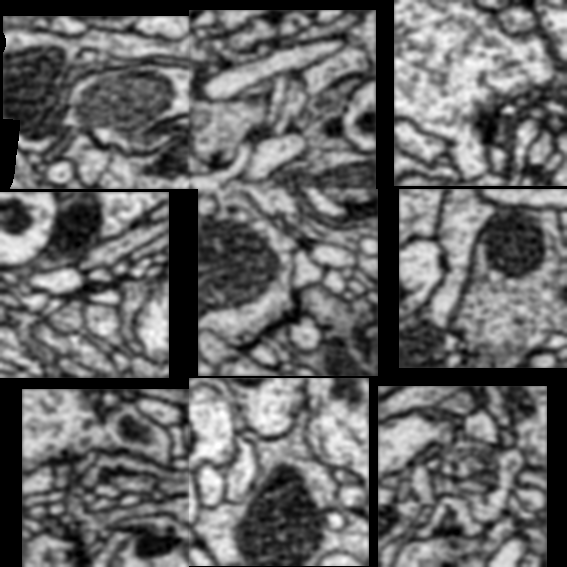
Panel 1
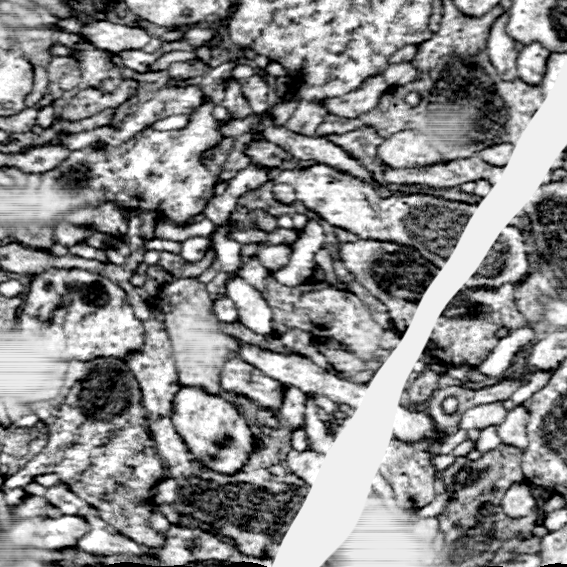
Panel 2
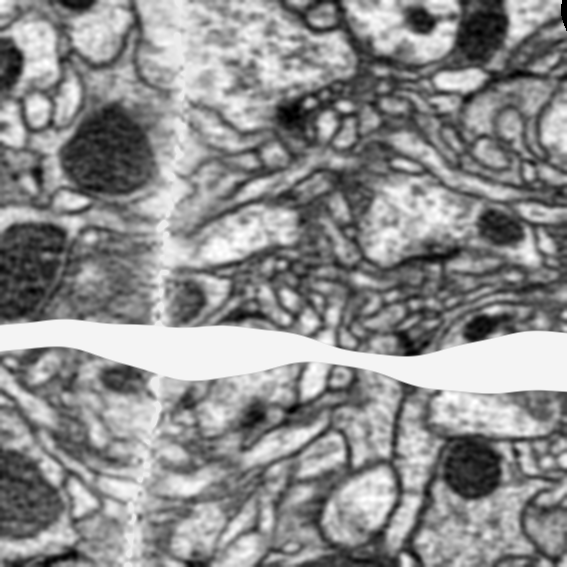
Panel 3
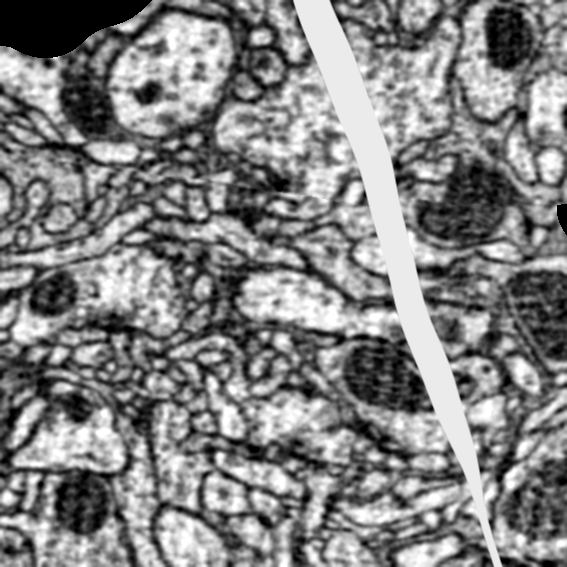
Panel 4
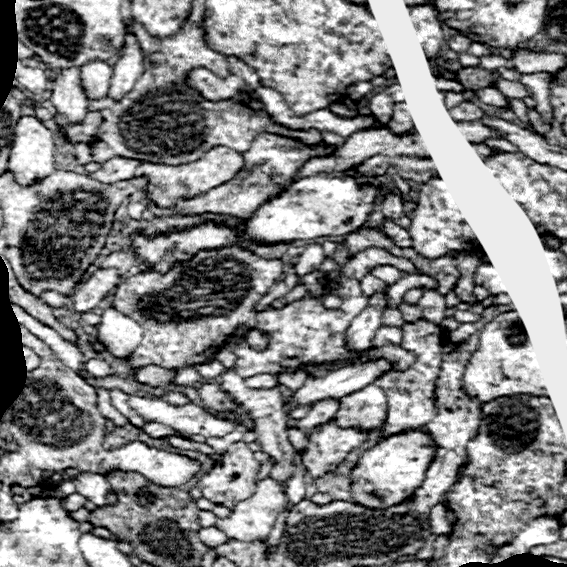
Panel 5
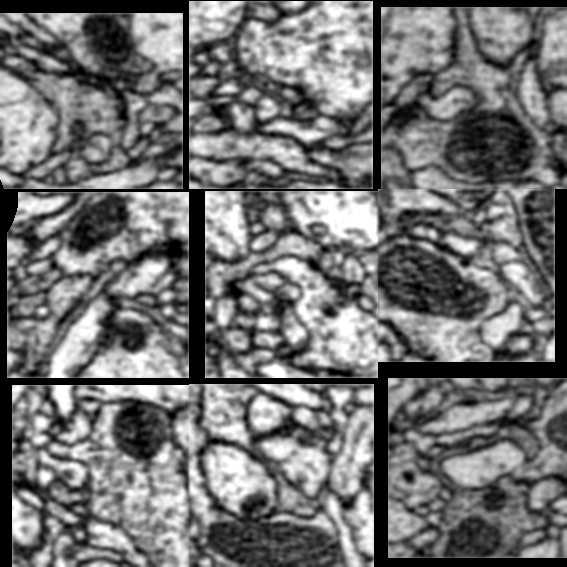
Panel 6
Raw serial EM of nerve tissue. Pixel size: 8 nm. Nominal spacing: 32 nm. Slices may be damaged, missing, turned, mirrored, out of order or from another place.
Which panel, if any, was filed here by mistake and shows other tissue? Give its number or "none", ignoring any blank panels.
none

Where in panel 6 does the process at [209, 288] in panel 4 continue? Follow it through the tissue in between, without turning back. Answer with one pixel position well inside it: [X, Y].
[271, 218]

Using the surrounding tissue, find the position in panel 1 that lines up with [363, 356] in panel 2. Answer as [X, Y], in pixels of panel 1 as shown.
[233, 35]

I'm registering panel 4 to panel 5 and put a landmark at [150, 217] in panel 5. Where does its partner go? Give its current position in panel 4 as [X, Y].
[467, 297]

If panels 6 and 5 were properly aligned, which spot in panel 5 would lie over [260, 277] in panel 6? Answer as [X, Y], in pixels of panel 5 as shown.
[401, 272]

